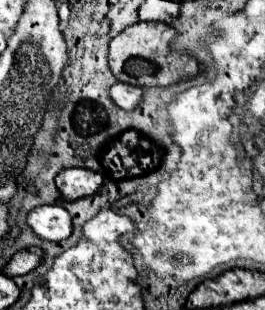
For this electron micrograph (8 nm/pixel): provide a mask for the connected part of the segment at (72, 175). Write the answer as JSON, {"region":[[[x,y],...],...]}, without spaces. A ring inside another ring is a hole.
{"region":[[[68,167],[56,175],[56,187],[64,201],[74,201],[80,197],[92,195],[104,183],[102,175],[82,169],[82,167]]]}

